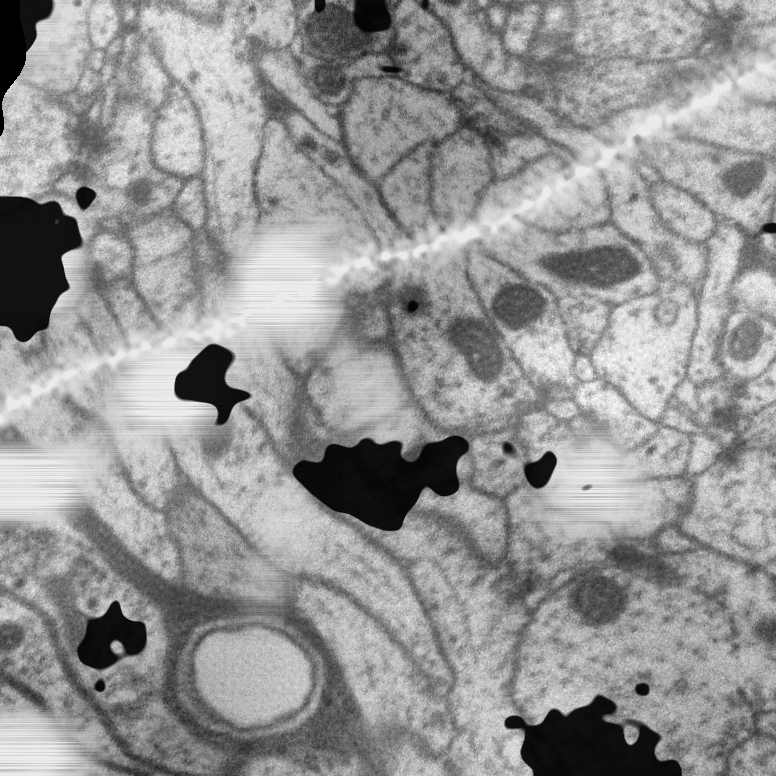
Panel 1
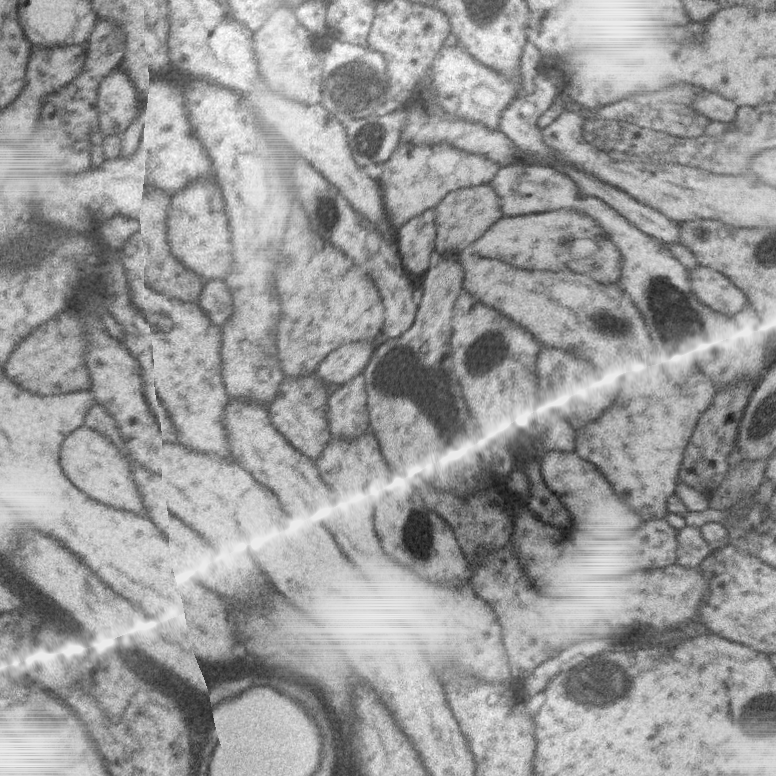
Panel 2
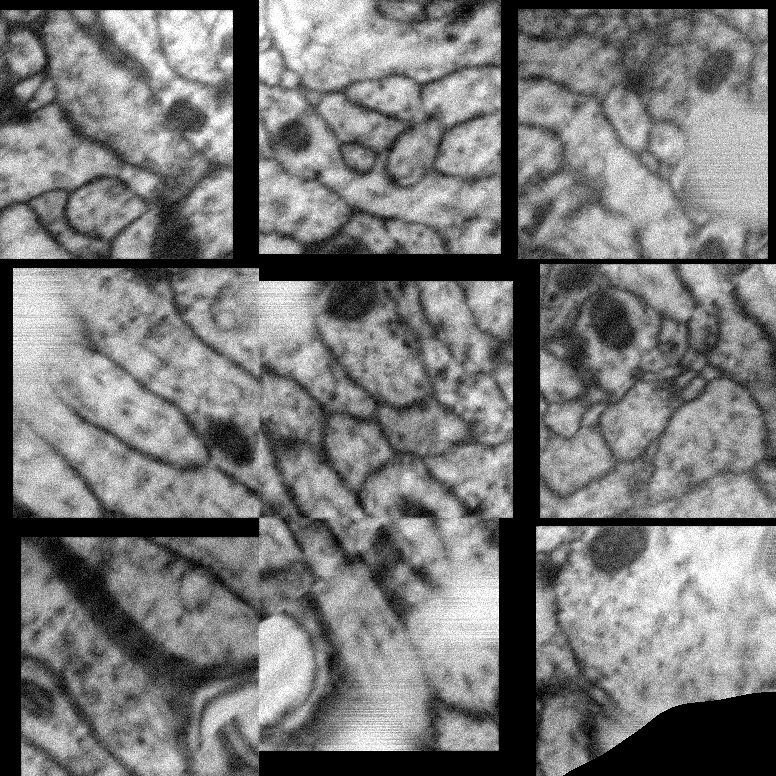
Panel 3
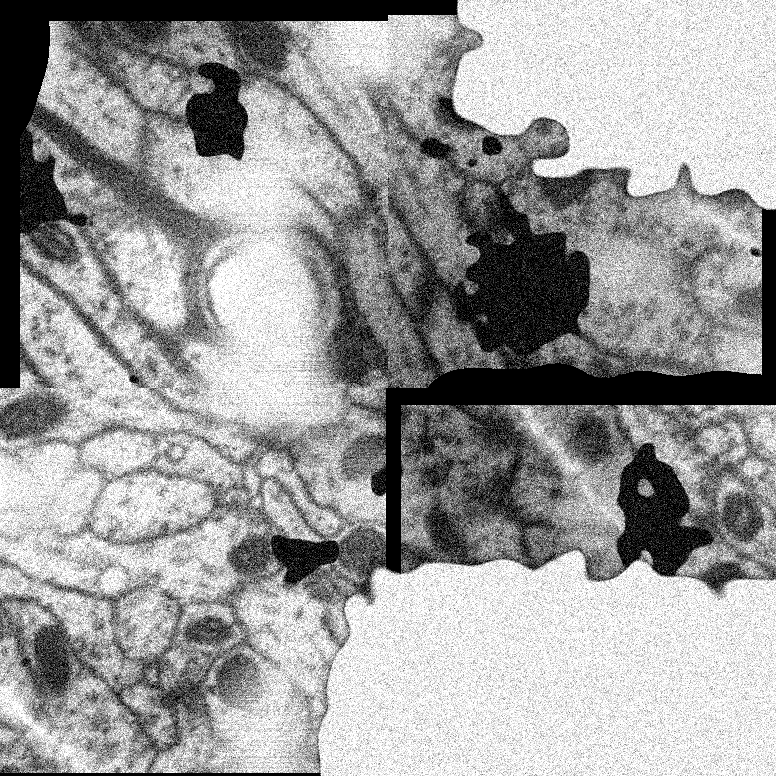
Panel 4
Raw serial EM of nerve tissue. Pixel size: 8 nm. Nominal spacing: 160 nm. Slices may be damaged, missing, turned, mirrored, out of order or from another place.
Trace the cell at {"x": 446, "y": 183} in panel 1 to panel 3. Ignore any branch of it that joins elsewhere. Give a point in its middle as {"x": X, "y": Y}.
{"x": 353, "y": 124}

